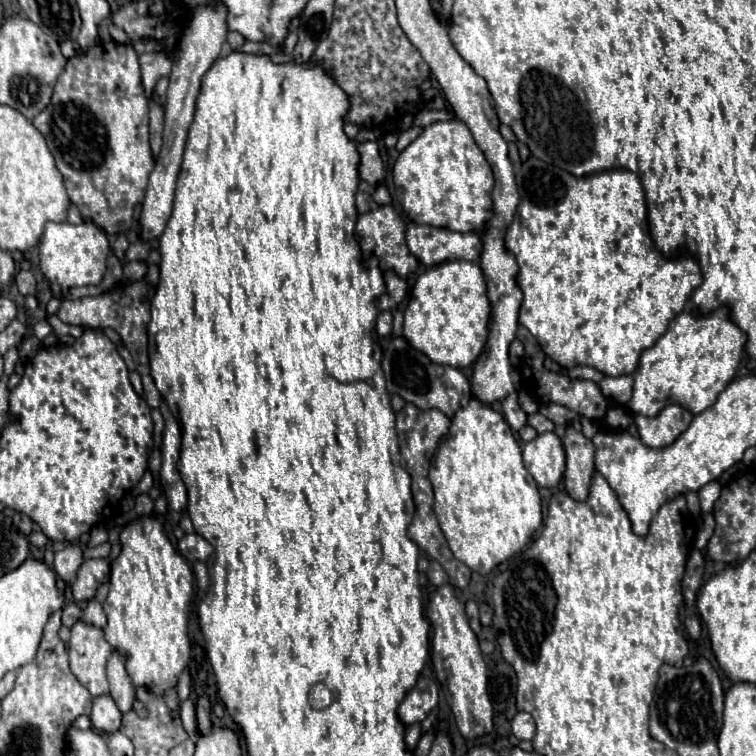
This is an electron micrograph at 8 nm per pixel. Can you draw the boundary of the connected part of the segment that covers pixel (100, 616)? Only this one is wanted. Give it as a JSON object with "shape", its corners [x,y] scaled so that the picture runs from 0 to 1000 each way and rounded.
{"shape":[[[119,792],[111,803],[111,811],[108,811],[108,821],[116,824],[116,827],[124,827],[124,829],[138,829],[140,827],[140,816],[138,816],[138,806],[135,800],[130,798],[130,792]]]}

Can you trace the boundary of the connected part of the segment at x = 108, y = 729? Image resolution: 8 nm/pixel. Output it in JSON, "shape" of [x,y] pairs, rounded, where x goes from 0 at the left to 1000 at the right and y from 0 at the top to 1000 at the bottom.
{"shape":[[[132,919],[124,925],[122,930],[122,943],[119,943],[119,954],[124,964],[132,964],[143,972],[153,970],[159,964],[159,954],[161,954],[161,943],[156,940],[153,930],[148,927],[146,919]]]}

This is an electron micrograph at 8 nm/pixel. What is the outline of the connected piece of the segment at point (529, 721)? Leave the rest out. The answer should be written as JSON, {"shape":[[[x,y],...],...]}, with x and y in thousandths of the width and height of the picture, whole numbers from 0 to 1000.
{"shape":[[[685,943],[680,951],[677,951],[677,970],[685,975],[685,978],[704,978],[706,975],[706,951],[698,946],[698,943]]]}

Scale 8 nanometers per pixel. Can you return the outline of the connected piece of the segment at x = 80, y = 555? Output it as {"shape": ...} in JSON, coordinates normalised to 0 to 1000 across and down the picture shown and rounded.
{"shape":[[[90,721],[71,737],[71,755],[85,771],[95,771],[101,766],[101,758],[106,747],[111,745],[111,729],[106,721]]]}

